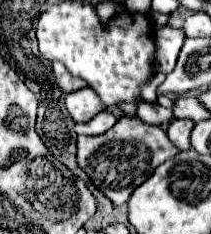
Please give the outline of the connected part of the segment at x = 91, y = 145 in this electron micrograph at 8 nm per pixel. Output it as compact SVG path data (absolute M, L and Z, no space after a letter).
M121 117L105 135L79 135L77 139L77 161L81 169L91 177L93 185L115 205L127 203L131 193L145 179L149 179L149 175L161 163L165 163L169 157L175 157L177 153L179 149L169 141L167 133L159 125L147 125L137 117Z

